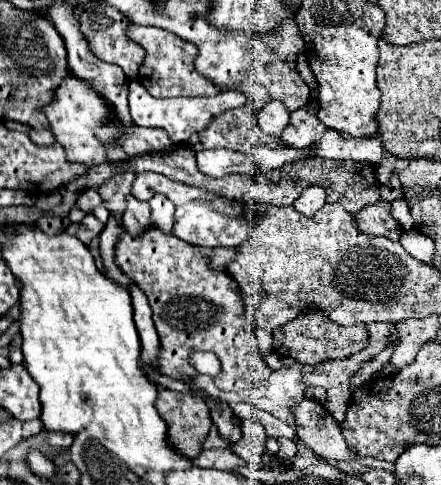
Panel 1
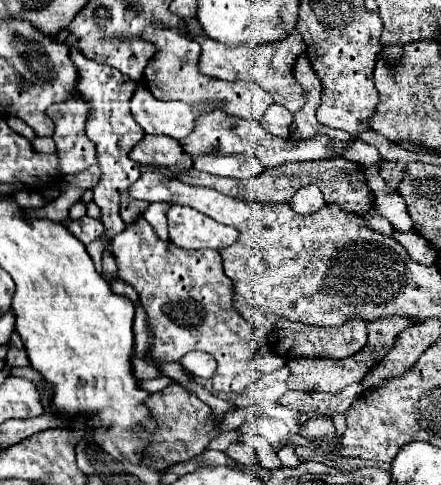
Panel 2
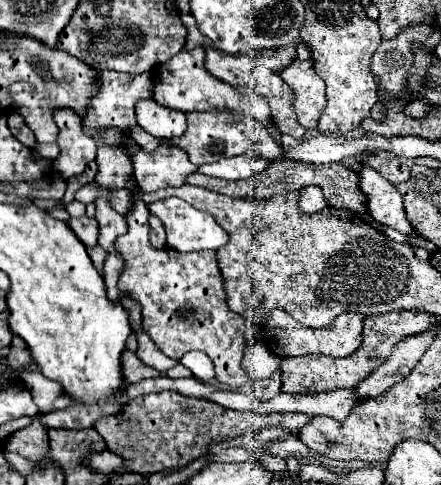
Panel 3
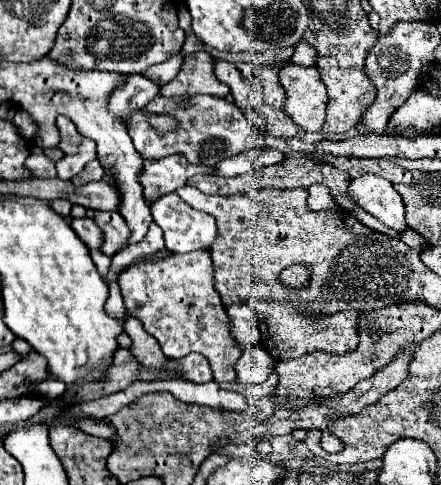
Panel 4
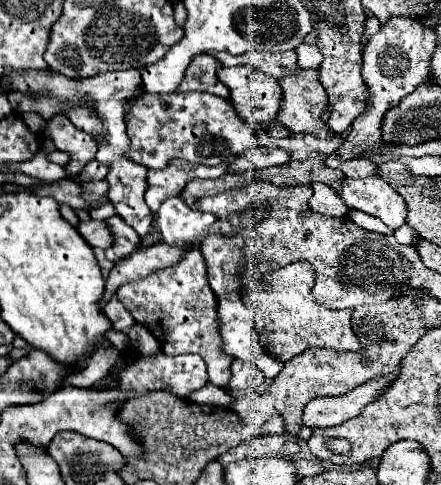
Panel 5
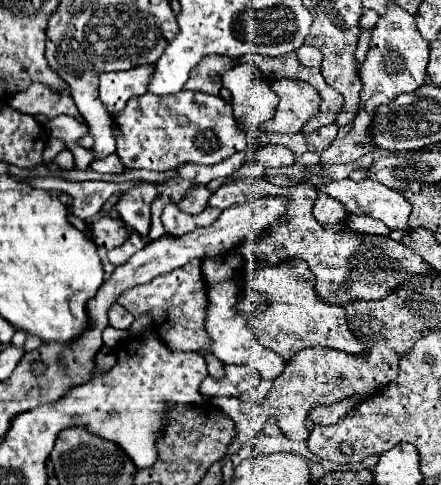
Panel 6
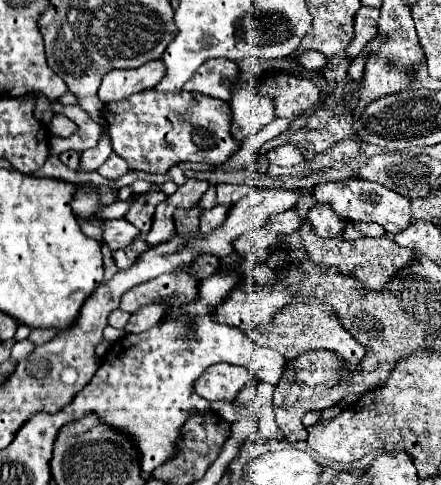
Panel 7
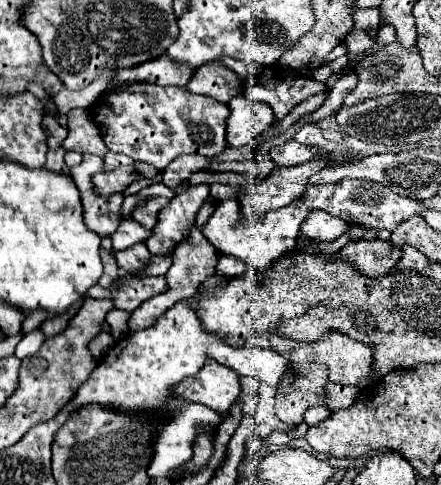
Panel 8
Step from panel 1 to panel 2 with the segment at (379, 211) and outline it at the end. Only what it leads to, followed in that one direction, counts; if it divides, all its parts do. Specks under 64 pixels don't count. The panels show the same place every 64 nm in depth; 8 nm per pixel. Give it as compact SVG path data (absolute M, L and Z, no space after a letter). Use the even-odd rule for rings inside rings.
M370 210L368 214L364 214L364 220L366 220L366 226L368 226L368 228L372 228L372 230L384 234L384 236L392 236L392 232L394 232L392 224L390 224L386 218L378 216L374 210Z

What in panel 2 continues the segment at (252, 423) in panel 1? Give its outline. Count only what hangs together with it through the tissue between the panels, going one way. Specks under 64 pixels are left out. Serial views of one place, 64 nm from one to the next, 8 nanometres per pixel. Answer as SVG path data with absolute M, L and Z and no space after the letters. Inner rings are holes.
M244 442L232 444L228 450L224 450L224 454L230 456L234 462L244 464L244 466L256 466L258 464L258 456L256 456L254 448L248 446L248 444L244 444Z

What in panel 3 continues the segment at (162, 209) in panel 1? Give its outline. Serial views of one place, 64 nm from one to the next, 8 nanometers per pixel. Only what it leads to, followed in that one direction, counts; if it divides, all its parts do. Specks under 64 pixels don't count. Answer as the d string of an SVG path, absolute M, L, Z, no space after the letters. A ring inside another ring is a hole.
M150 216L150 244L152 248L164 248L166 246L166 232L164 232L164 226L160 224L160 220L156 216Z

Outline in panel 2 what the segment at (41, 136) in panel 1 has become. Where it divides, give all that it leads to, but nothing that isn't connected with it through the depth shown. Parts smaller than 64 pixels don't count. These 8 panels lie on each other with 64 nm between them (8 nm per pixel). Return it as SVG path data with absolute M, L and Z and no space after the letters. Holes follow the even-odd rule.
M34 138L34 142L32 142L32 146L36 148L36 152L44 152L44 154L48 154L48 152L56 152L56 144L54 144L54 140L52 138Z

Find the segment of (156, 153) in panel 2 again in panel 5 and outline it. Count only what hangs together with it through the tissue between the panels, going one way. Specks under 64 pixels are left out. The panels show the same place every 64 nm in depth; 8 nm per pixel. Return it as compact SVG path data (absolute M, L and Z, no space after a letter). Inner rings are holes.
M228 156L222 164L216 166L200 166L200 164L188 164L186 160L174 160L168 168L164 170L148 170L148 192L146 192L146 202L154 214L154 228L158 230L156 224L156 212L160 204L166 198L180 196L184 190L186 182L196 180L196 178L220 178L228 174L228 160L236 160L236 156Z

